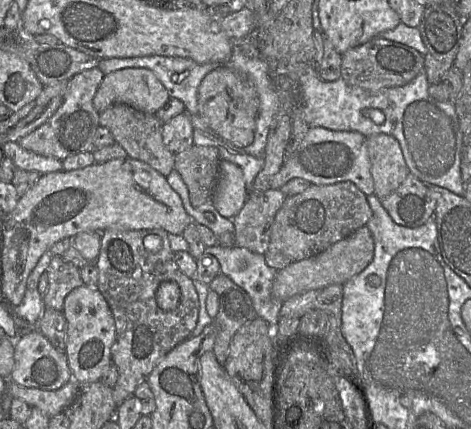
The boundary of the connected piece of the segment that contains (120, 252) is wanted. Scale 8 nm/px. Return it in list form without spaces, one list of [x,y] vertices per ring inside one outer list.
[[[106,229],[101,234],[101,247],[97,259],[93,262],[99,272],[97,288],[102,293],[107,303],[109,304],[116,326],[116,337],[111,349],[112,362],[118,368],[118,380],[114,387],[113,397],[117,407],[122,404],[128,397],[134,395],[137,386],[147,379],[151,371],[157,363],[176,345],[191,336],[192,331],[196,327],[199,314],[199,297],[195,289],[194,282],[186,276],[178,267],[174,260],[174,252],[170,247],[168,232],[164,229],[140,229],[140,230],[119,230]]]

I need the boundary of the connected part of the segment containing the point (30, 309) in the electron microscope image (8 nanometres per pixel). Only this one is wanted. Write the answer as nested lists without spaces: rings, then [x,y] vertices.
[[[46,251],[39,259],[37,265],[30,273],[23,301],[12,307],[14,314],[24,321],[29,327],[37,327],[38,321],[45,309],[43,296],[38,290],[41,275],[50,264],[52,254]]]

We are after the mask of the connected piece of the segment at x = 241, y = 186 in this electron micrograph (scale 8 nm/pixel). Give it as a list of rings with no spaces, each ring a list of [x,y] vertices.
[[[221,160],[212,197],[212,203],[219,213],[226,218],[234,218],[245,205],[249,193],[242,169],[232,162]]]

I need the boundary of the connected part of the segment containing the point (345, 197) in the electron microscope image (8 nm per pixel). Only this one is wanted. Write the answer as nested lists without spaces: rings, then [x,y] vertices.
[[[342,181],[328,185],[311,185],[305,191],[287,196],[276,213],[271,226],[269,249],[280,252],[292,261],[300,261],[317,255],[336,242],[351,235],[357,229],[366,226],[373,215],[367,195],[351,181]]]

